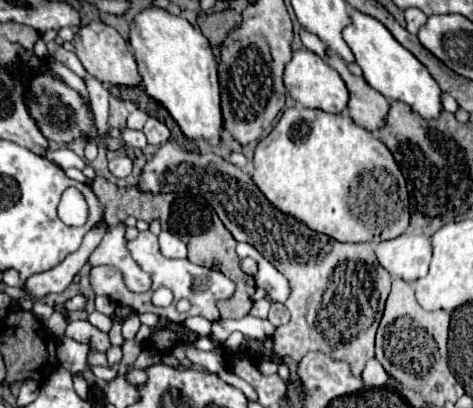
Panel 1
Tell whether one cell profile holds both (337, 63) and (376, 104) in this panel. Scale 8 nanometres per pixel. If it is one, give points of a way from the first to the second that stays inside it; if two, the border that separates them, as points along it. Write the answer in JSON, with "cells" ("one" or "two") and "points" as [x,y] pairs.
{"cells":"one","points":[[356,86]]}

